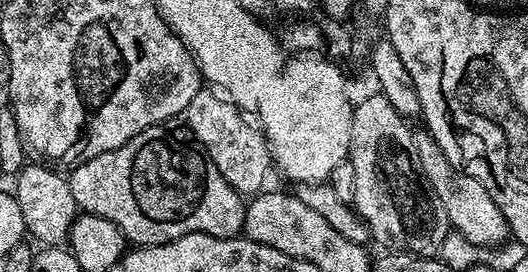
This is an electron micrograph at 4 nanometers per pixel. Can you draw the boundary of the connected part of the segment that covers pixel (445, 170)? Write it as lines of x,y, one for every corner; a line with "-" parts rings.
416,132
414,138
417,159
423,177
426,179
427,185
433,187
437,199
441,199
441,207
445,207
448,226
474,245
502,246
509,237
507,220
501,209
493,203
489,191
485,191
485,187
481,187
481,183
477,183
477,179
466,177
464,173
459,172
457,167
453,167
453,163
449,163
449,159
445,159
445,151
441,151
441,147
431,138
430,133

